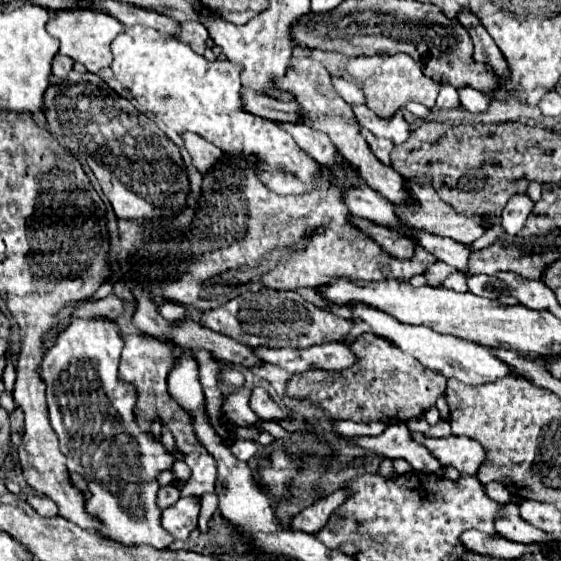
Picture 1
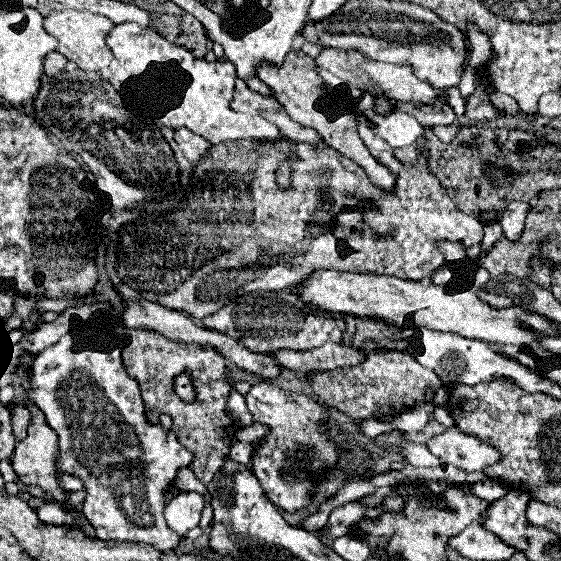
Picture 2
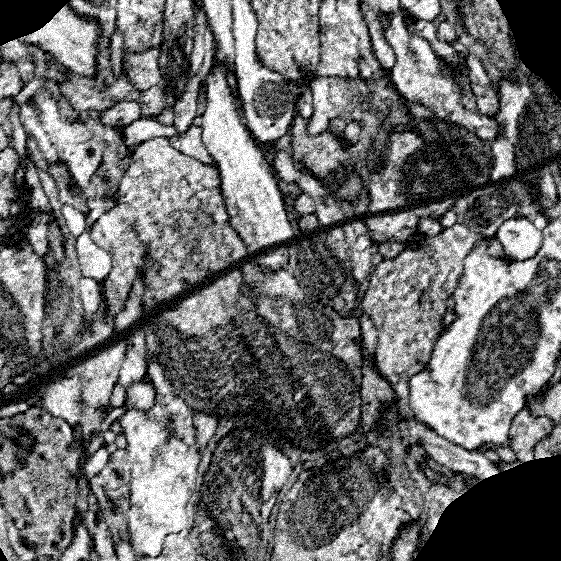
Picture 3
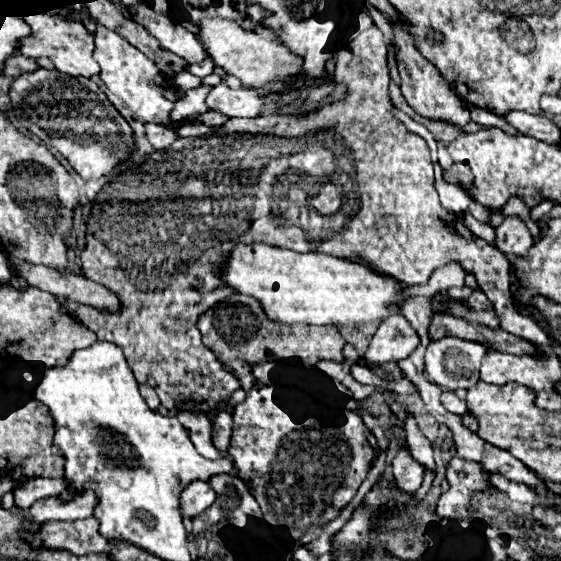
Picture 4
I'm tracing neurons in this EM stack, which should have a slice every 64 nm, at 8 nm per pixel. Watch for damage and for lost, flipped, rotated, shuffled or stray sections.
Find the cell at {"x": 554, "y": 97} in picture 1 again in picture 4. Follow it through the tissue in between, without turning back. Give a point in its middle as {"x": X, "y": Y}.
{"x": 550, "y": 104}

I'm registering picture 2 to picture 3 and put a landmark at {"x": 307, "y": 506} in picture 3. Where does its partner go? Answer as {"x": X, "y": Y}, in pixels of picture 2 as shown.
{"x": 64, "y": 190}

